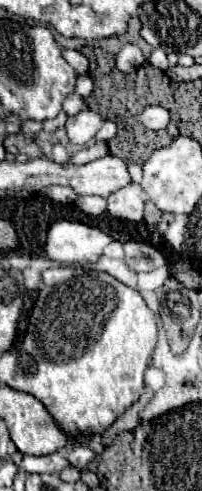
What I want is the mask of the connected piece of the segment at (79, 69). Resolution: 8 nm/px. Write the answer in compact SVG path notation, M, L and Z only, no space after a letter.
M63 50L63 58L75 68L77 74L87 72L87 68L89 68L89 60L79 50Z

